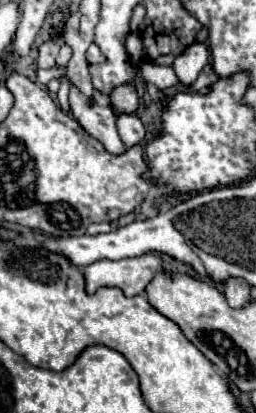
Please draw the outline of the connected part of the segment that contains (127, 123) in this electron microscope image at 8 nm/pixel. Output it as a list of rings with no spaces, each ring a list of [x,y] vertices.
[[[118,114],[118,132],[120,132],[120,138],[126,144],[126,148],[142,144],[144,136],[146,136],[144,124],[134,114]]]

